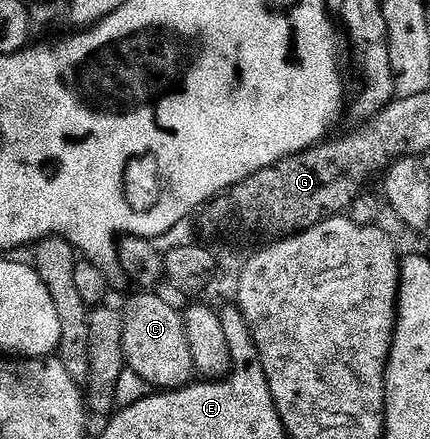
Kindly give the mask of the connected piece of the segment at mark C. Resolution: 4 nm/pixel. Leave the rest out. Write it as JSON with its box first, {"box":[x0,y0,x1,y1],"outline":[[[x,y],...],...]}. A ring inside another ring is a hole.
{"box":[121,291,194,391],"outline":[[[137,291],[121,313],[123,319],[123,355],[128,369],[135,371],[157,391],[182,389],[194,380],[191,349],[187,347],[185,320],[153,291]]]}

